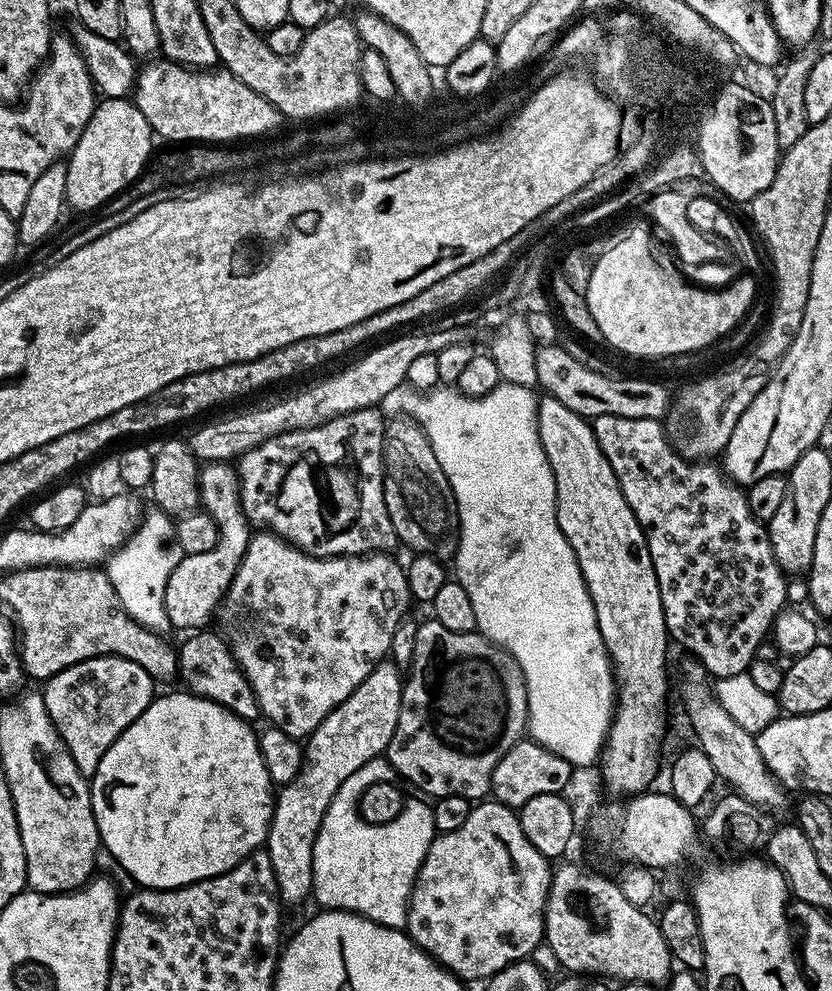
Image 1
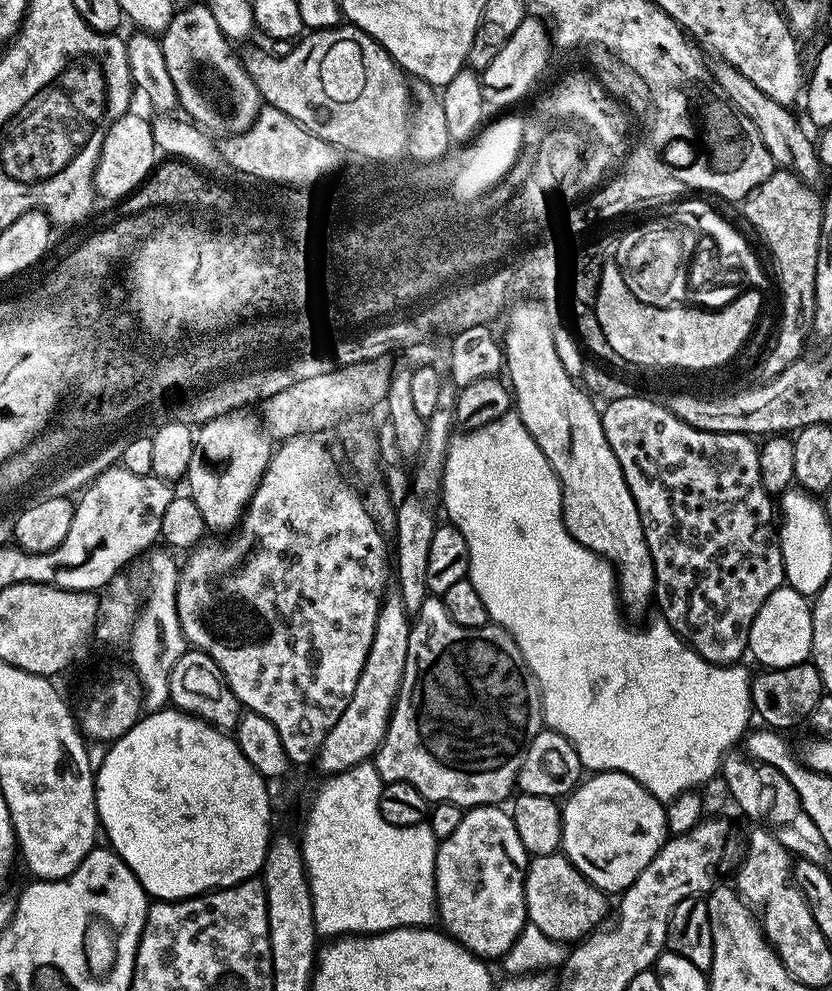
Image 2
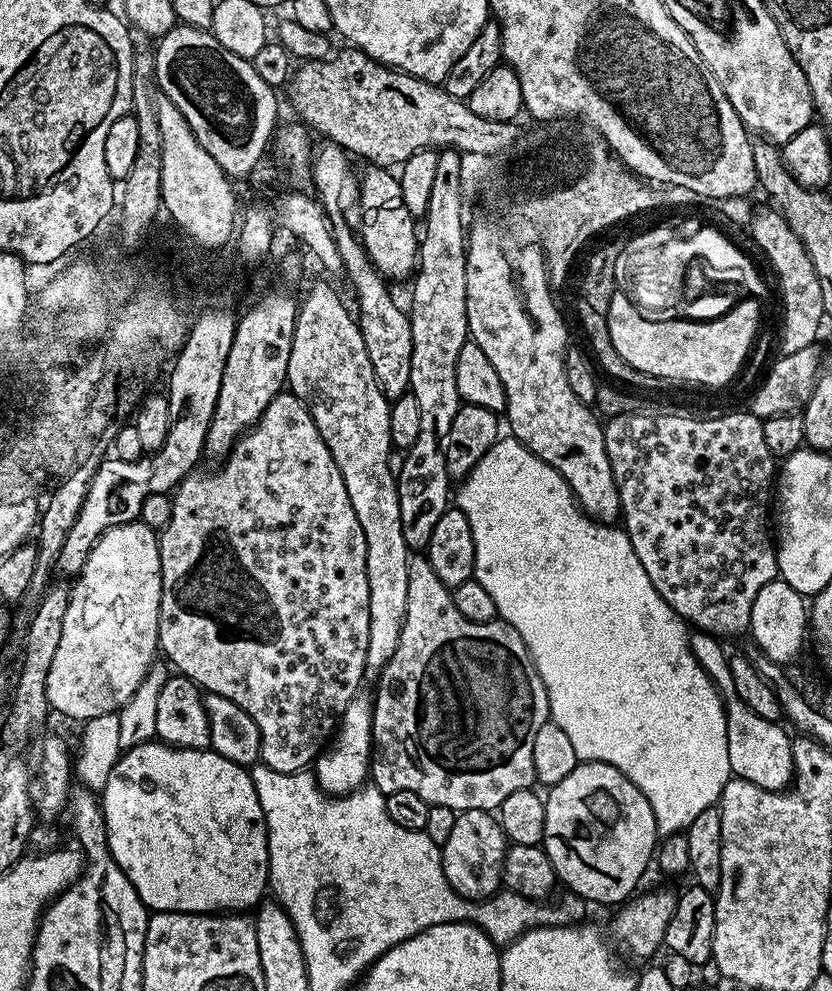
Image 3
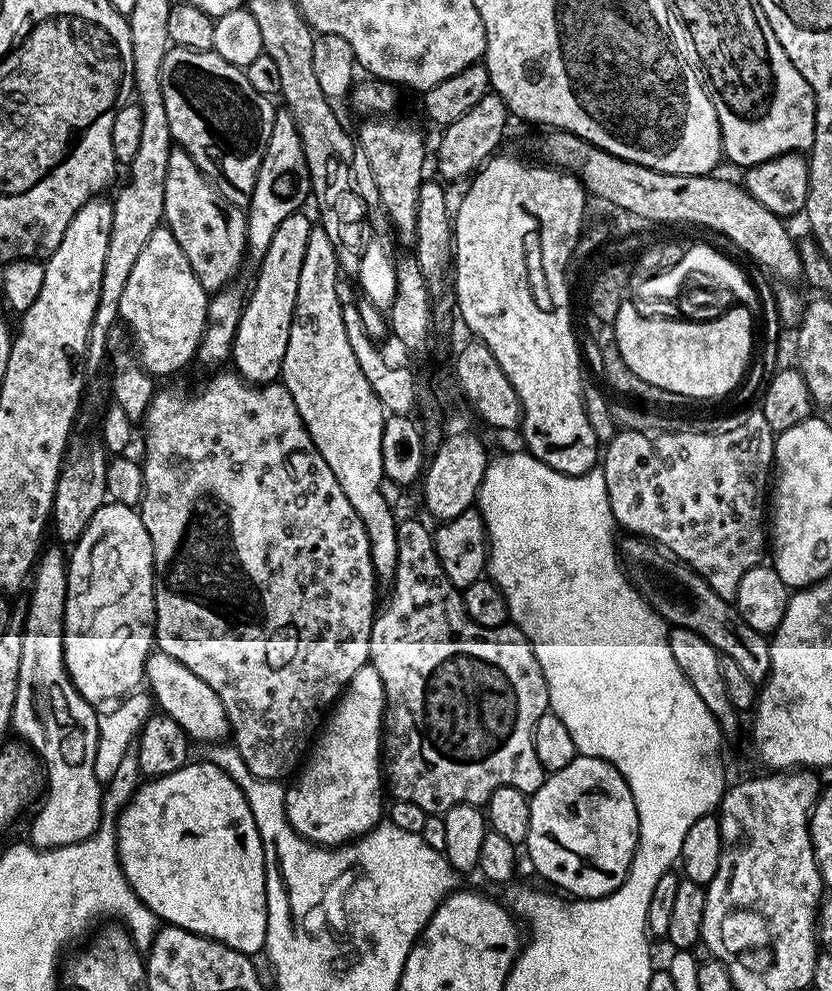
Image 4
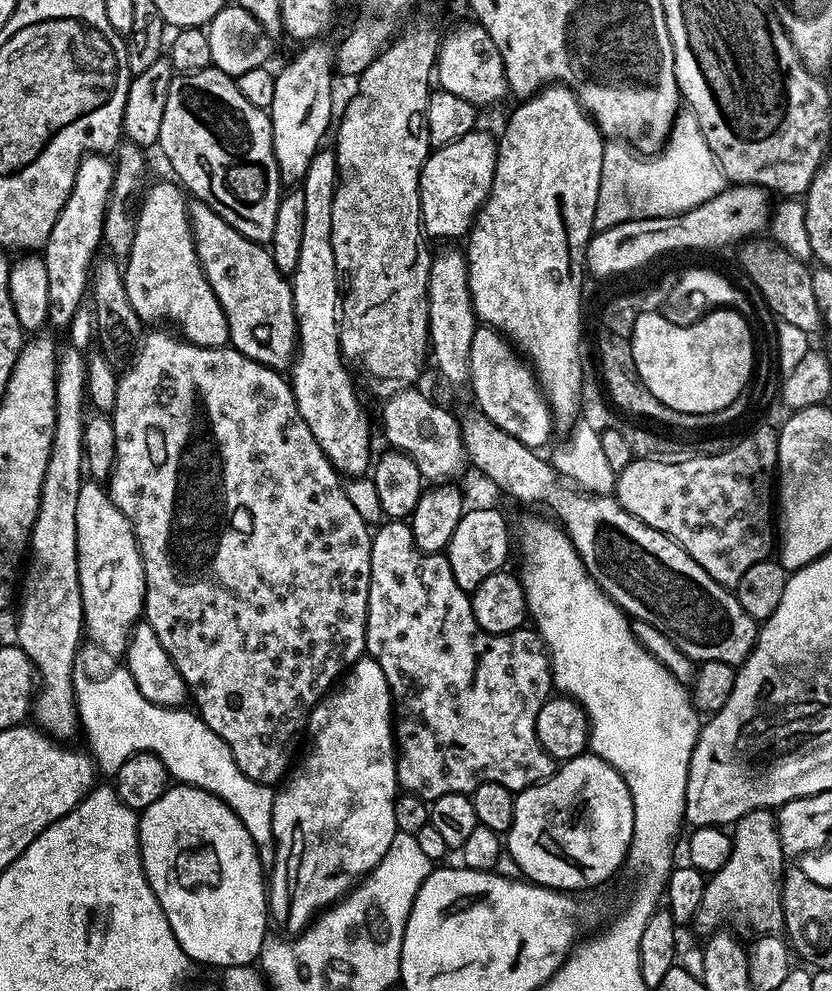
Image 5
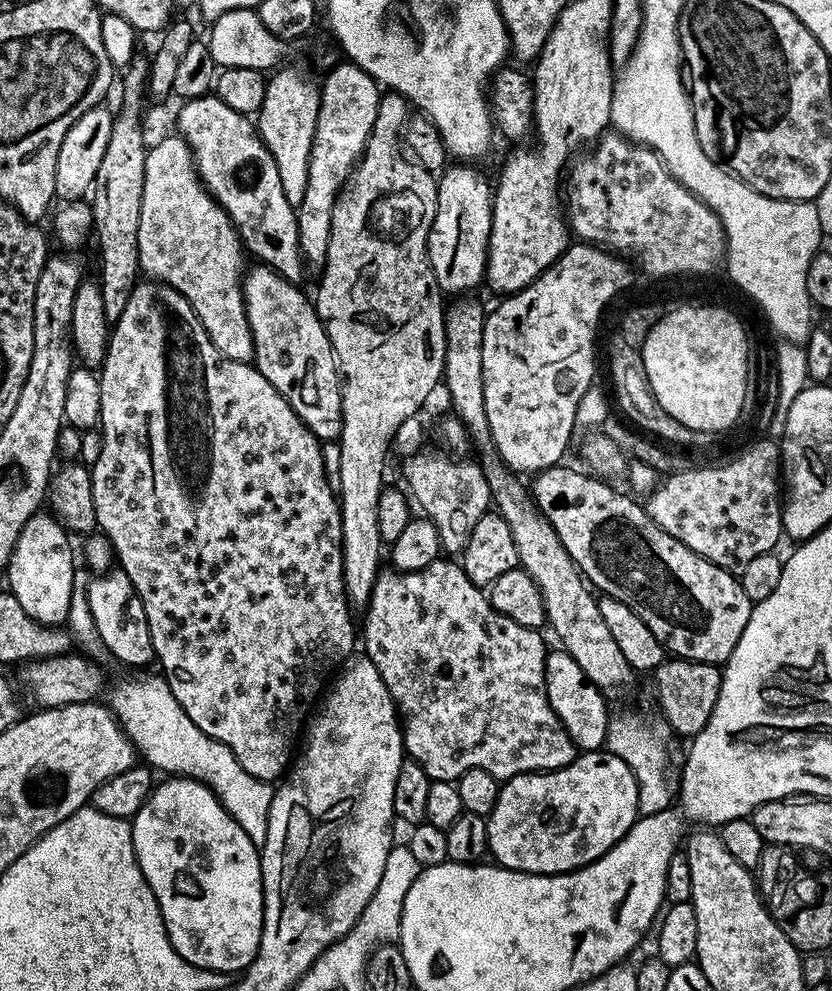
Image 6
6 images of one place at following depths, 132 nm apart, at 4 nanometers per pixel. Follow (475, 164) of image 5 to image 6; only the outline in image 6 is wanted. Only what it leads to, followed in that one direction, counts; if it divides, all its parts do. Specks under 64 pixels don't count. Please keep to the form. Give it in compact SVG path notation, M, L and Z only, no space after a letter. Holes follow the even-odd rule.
M448 166L439 173L436 213L428 235L428 261L441 293L468 294L486 276L488 239L492 229L493 185L476 168Z

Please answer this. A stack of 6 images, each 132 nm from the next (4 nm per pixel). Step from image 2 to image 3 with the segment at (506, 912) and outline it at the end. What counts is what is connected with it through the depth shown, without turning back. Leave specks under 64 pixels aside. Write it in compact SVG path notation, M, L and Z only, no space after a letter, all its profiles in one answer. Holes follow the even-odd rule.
M466 810L459 813L454 822L454 831L450 834L450 838L446 838L440 850L446 882L450 882L450 886L458 895L471 900L487 900L489 896L495 896L502 888L504 854L508 851L508 845L508 841L504 839L504 832L500 828L500 821L492 812Z

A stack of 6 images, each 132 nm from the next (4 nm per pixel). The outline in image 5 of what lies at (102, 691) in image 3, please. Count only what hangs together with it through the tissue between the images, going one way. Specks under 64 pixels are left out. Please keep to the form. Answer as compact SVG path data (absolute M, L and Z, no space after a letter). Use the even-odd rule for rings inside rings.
M81 483L78 490L78 578L84 607L84 632L104 652L123 657L132 629L144 615L144 563L132 523L114 506L99 483Z

